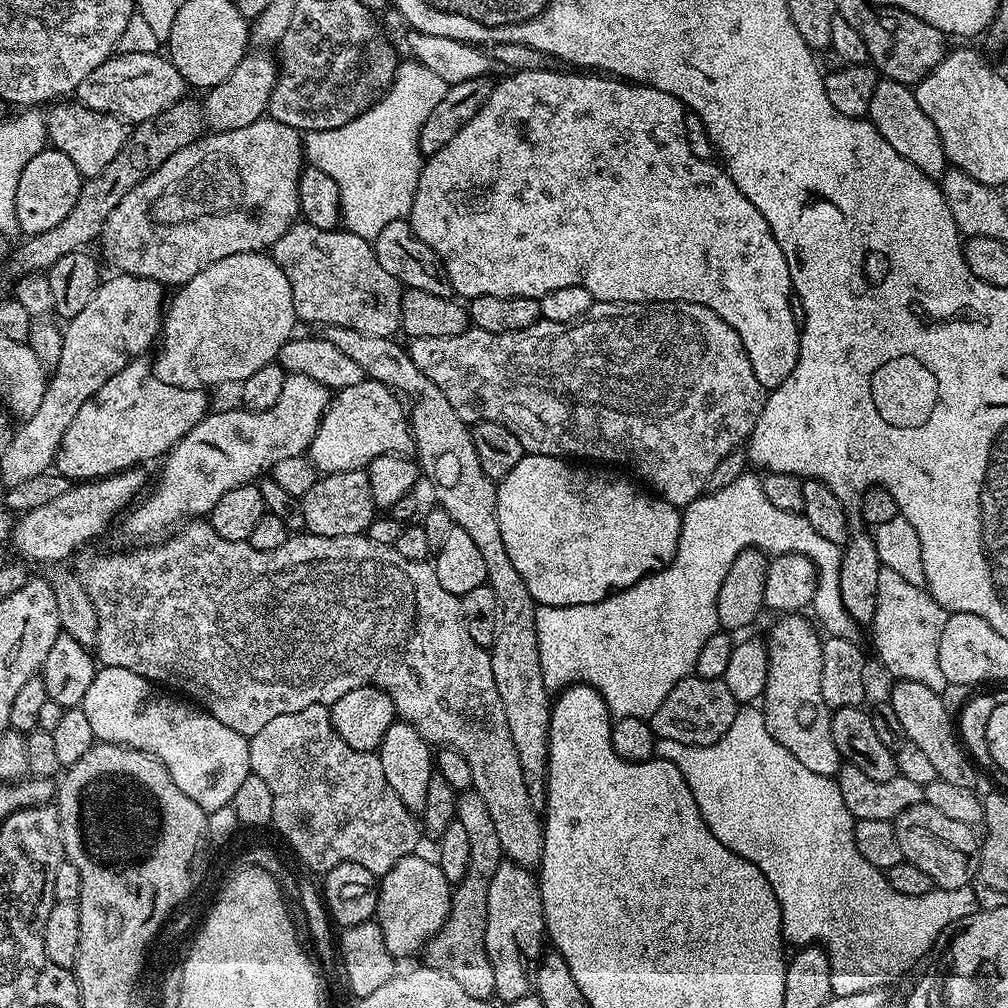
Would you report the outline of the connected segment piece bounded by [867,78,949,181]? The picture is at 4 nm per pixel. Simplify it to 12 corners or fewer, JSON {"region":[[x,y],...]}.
{"region":[[877,79],[867,119],[922,174],[949,167],[915,91]]}

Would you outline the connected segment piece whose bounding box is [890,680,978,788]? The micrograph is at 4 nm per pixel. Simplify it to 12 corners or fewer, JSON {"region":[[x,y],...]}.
{"region":[[896,680],[890,702],[905,741],[939,779],[972,788],[978,768],[945,697]]}

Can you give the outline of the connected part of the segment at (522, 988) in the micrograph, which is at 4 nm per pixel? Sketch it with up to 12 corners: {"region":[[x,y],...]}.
{"region":[[501,862],[486,894],[497,1001],[533,995],[546,929],[537,877]]}

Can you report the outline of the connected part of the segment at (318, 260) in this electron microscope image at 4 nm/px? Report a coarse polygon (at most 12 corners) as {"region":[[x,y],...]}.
{"region":[[297,222],[270,255],[297,321],[401,331],[375,247]]}

